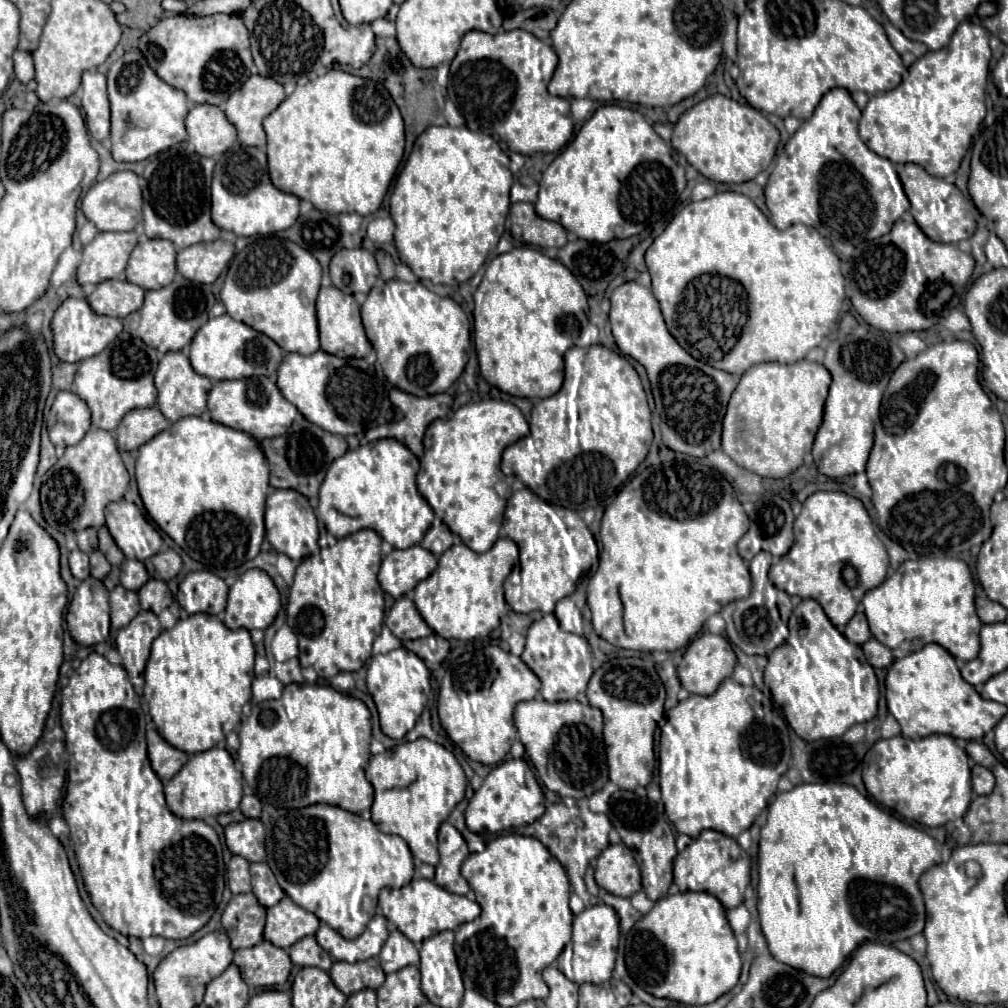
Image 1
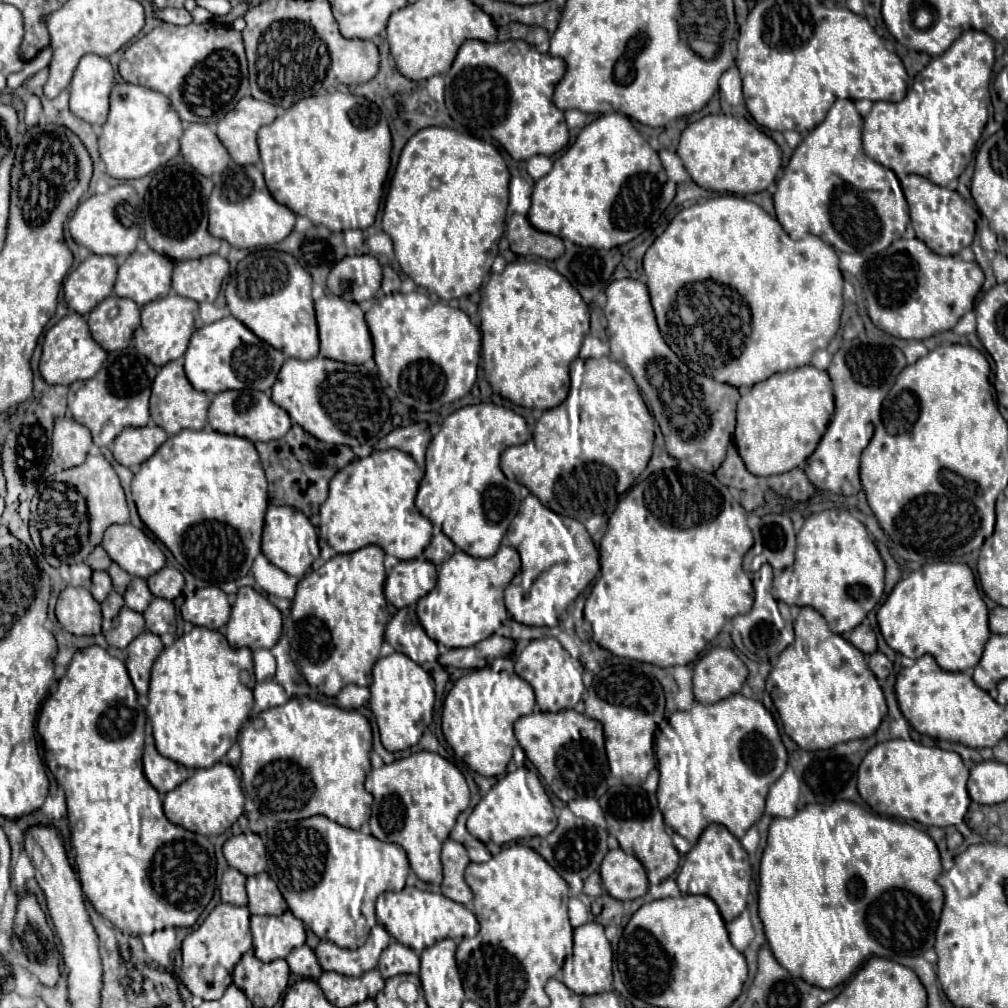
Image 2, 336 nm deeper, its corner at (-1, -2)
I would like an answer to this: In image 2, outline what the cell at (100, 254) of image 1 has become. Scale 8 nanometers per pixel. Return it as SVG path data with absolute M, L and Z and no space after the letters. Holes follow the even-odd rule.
M90 254L64 282L66 306L86 318L94 306L112 294L116 272L118 266L112 256Z

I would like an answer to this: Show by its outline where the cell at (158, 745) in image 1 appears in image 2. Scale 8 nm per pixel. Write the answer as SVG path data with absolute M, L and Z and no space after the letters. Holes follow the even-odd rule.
M152 744L144 748L142 762L144 762L144 776L160 794L174 790L188 778L188 770L182 764L160 756Z

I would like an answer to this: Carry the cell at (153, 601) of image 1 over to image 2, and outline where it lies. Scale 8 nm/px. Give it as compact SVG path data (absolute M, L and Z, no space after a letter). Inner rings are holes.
M154 598L144 612L146 620L146 630L150 630L156 636L162 636L166 632L174 634L176 632L176 610L170 600L164 598Z

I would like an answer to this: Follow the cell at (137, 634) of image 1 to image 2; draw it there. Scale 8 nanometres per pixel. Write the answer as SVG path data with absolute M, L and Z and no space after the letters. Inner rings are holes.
M142 632L138 638L134 638L134 642L130 642L130 646L124 648L124 656L126 656L124 662L126 662L128 674L140 696L148 694L150 670L152 670L154 660L162 652L162 648L164 646L160 642L160 636L152 632Z

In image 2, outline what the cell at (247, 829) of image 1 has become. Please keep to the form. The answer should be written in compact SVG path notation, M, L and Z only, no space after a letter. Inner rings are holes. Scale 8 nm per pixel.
M242 832L240 836L232 836L224 844L224 858L228 866L236 868L246 876L254 876L264 872L267 866L267 852L264 842L258 834Z

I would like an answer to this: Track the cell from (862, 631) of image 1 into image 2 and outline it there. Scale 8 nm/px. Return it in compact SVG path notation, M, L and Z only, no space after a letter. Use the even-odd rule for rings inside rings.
M860 624L852 630L850 638L848 638L858 650L862 650L864 654L872 654L876 652L876 634L868 624Z

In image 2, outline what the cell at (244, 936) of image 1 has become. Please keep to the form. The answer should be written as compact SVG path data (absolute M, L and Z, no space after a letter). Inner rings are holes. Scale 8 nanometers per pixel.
M218 904L206 920L182 940L182 984L192 996L200 996L202 1000L218 1000L232 984L232 970L236 962L252 948L248 918L250 912L246 906Z

